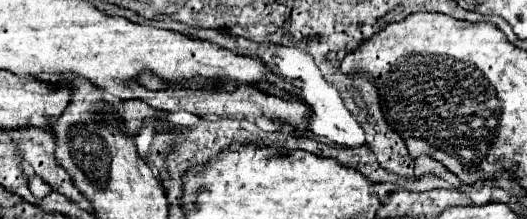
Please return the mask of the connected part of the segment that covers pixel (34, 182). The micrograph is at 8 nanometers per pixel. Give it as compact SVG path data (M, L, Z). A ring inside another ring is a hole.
M28 174L28 188L36 198L46 198L46 194L50 194L50 186L38 174Z

